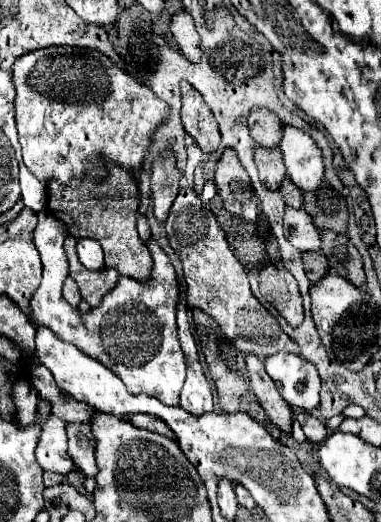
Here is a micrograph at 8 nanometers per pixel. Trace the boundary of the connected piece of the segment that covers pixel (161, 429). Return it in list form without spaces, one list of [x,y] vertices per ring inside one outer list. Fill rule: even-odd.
[[[146,413],[134,415],[134,417],[130,417],[130,423],[136,425],[136,427],[142,427],[142,429],[148,429],[148,431],[154,431],[154,433],[160,433],[160,435],[166,435],[166,437],[170,437],[170,439],[176,441],[176,435],[170,431],[170,427],[162,419],[154,417],[154,415],[146,415]]]

